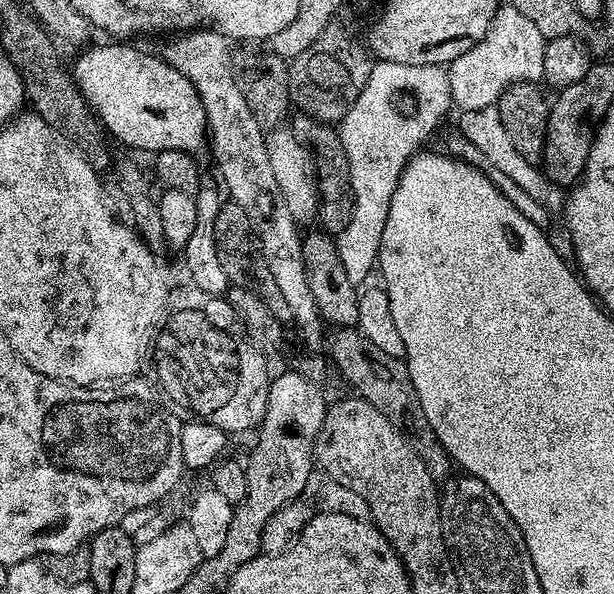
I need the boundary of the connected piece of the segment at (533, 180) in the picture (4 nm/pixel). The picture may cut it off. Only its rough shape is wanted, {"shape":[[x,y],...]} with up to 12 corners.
{"shape":[[496,105],[461,112],[464,138],[528,199],[560,213],[551,182],[504,129]]}

